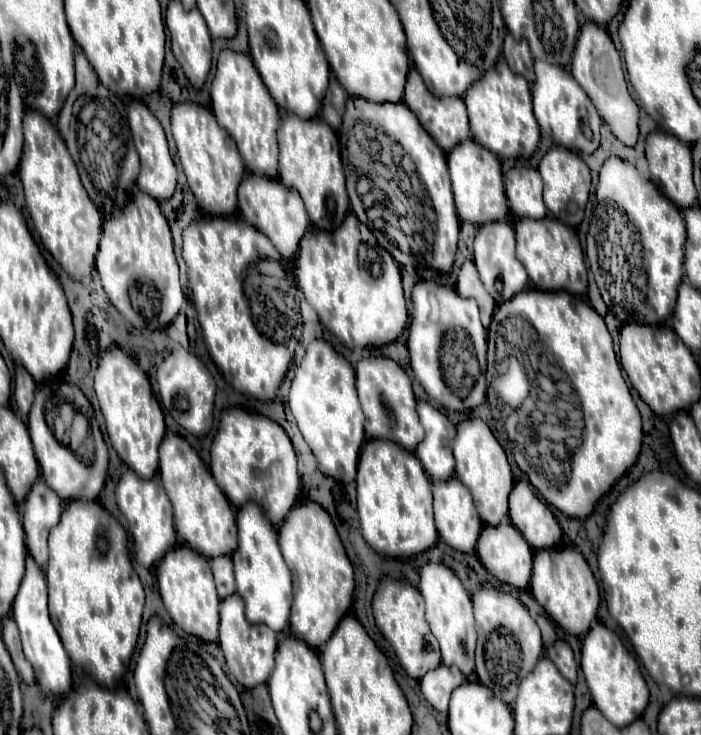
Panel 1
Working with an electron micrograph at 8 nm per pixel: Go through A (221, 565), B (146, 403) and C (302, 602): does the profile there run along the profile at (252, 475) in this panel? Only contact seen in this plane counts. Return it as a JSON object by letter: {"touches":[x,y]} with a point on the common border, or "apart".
{"A":"apart","B":"apart","C":{"touches":[289,511]}}

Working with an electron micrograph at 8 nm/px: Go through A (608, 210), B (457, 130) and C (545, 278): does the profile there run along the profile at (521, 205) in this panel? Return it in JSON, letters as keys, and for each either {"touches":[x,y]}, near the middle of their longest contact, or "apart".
{"A":"apart","B":"apart","C":{"touches":[531,218]}}

